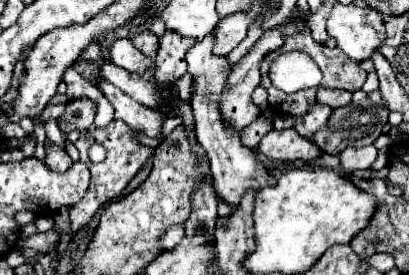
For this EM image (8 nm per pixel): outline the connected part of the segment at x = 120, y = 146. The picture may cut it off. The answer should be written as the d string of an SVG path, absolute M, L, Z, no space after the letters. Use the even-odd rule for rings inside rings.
M113 119L109 125L97 127L97 129L91 131L91 133L83 133L83 135L75 141L75 147L77 147L79 153L81 153L81 161L85 161L87 167L89 167L89 171L91 171L91 183L89 183L89 189L87 189L85 197L83 197L75 207L69 209L71 237L73 237L77 231L81 231L81 229L91 221L91 217L97 213L99 207L103 207L107 201L119 197L119 195L123 193L123 189L129 185L129 181L137 175L137 171L139 171L139 169L147 163L147 159L153 155L153 149L151 149L151 147L139 143L137 133L139 133L139 131L127 127L127 123ZM93 143L99 143L99 145L103 145L103 147L107 149L107 157L105 157L103 163L93 163L93 161L89 159L87 151L89 151L89 147L91 147Z

